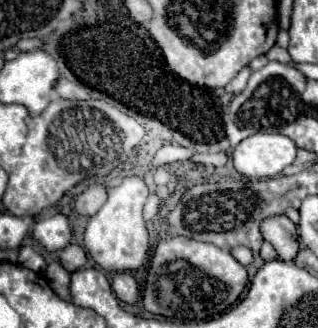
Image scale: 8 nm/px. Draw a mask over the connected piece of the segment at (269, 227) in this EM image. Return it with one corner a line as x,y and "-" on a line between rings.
273,216
261,224
263,238
273,244
279,258
291,262
299,252
299,234
295,224
287,216

